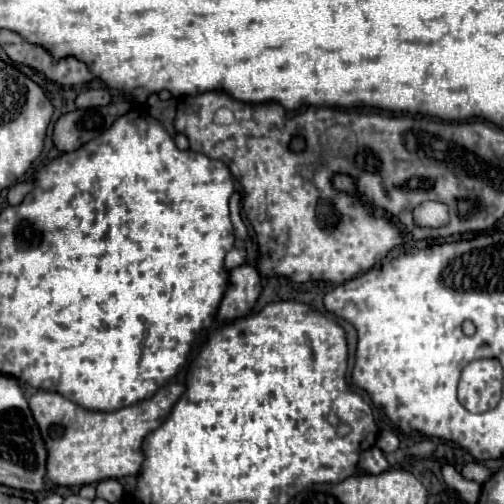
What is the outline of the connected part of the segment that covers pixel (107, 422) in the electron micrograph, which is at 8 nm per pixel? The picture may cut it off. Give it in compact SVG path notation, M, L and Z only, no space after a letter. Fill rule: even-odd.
M170 382L152 398L116 412L92 412L56 392L36 392L30 398L30 410L48 450L46 478L56 486L84 486L106 478L136 476L144 460L142 440L168 418L182 392L182 384Z

